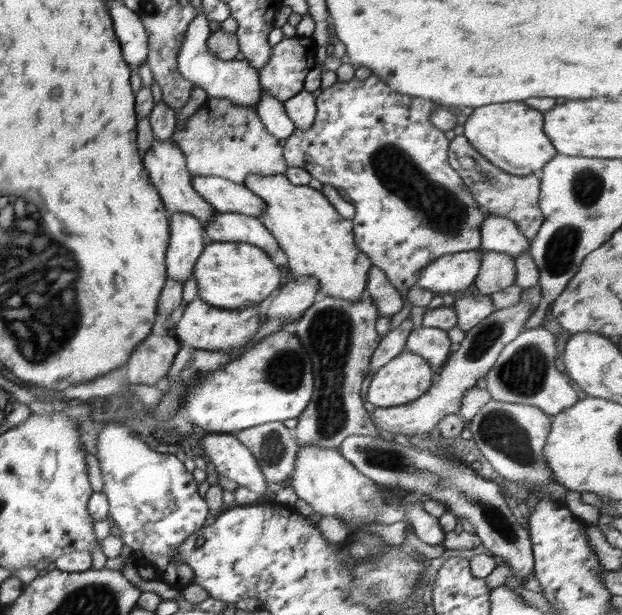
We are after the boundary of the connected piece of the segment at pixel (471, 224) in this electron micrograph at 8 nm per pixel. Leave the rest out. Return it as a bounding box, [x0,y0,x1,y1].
[283,74,486,290]

